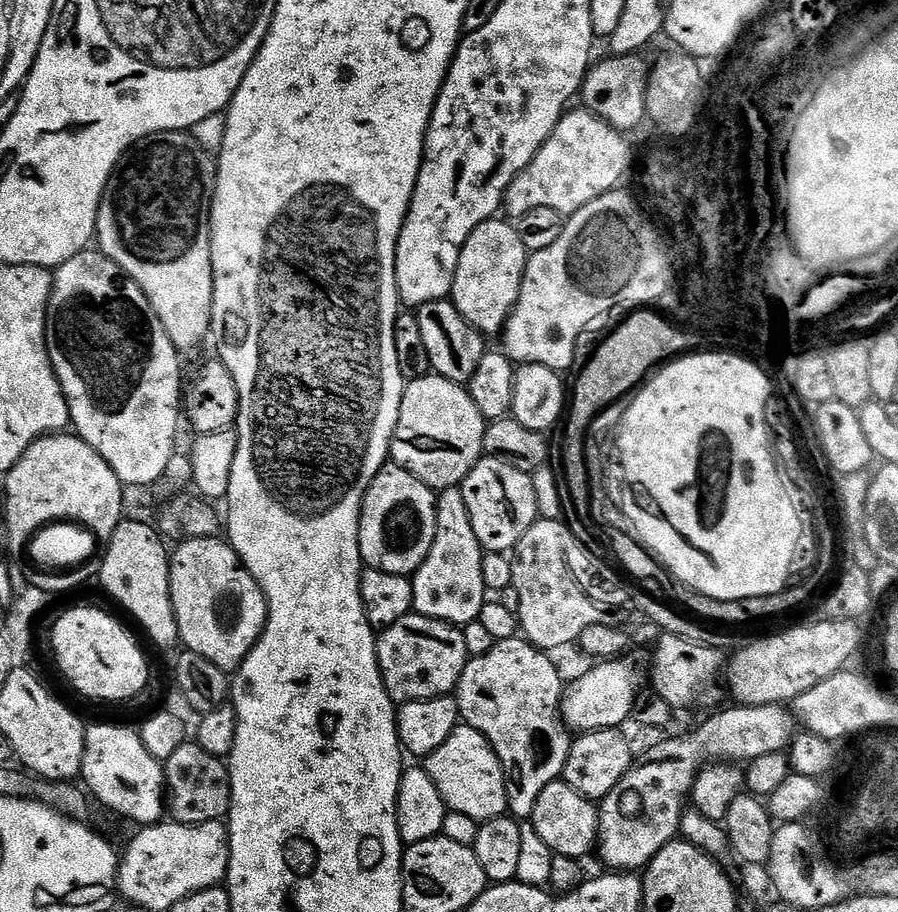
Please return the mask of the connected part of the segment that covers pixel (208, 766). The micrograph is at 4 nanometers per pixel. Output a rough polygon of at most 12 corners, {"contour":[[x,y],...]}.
{"contour":[[198,742],[164,764],[166,812],[177,824],[223,821],[228,765]]}

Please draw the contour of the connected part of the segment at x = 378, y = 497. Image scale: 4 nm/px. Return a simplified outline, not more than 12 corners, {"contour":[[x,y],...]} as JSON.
{"contour":[[385,466],[360,511],[360,559],[411,577],[436,541],[438,496]]}

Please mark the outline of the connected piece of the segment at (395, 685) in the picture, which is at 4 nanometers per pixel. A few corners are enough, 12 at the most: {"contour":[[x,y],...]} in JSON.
{"contour":[[406,615],[376,660],[401,705],[455,693],[463,627]]}

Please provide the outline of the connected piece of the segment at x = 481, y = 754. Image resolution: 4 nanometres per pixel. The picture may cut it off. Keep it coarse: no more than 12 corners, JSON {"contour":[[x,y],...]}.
{"contour":[[468,724],[426,757],[451,811],[508,812],[504,767]]}

